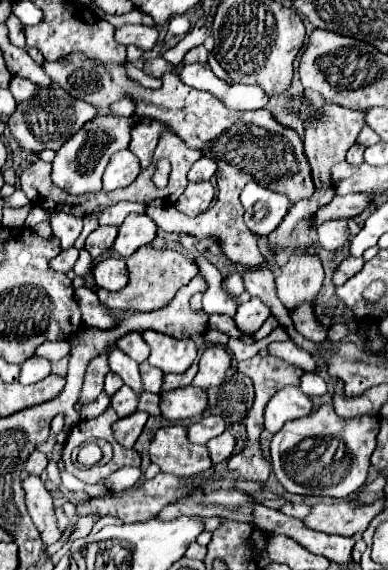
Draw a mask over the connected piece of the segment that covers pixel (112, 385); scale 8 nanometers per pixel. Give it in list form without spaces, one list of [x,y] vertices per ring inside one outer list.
[[[110,371],[110,373],[106,375],[106,383],[104,383],[104,391],[108,393],[108,397],[112,397],[112,395],[114,395],[114,393],[116,393],[116,391],[118,391],[118,389],[122,387],[122,385],[124,385],[124,383],[120,381],[120,377],[116,377],[116,373],[112,373],[112,371]]]

